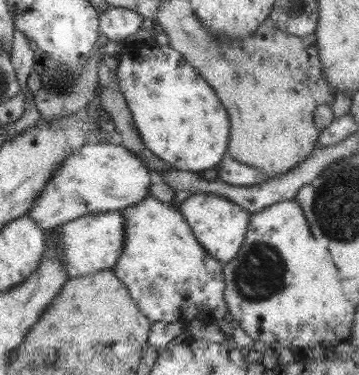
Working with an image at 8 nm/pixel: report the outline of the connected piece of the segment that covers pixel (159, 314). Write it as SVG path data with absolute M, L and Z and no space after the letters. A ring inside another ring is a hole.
M152 195L143 198L139 203L129 206L127 208L123 208L120 210L121 215L124 217L125 221L125 231L124 231L124 249L122 254L118 257L116 264L114 265L115 275L117 278L123 282L125 286L127 286L127 290L131 293L131 300L135 302L137 308L145 314L145 316L156 322L158 320L162 322L177 322L181 320L181 323L189 323L190 320L208 320L209 322L216 323L219 320L222 320L223 317L227 313L229 313L229 307L224 298L225 292L225 276L223 273L224 263L216 260L214 257L211 257L208 254L207 249L205 249L195 237L195 234L192 232L192 226L190 226L183 217L180 210L173 205L165 204L157 199L155 199Z

